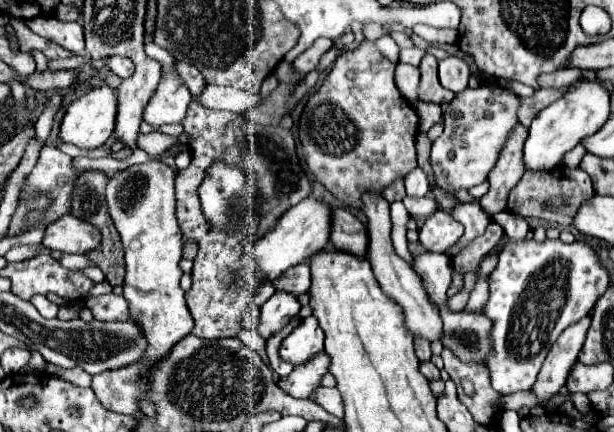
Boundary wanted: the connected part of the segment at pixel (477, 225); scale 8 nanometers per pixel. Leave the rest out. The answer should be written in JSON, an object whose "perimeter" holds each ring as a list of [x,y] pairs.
{"perimeter":[[[469,202],[469,204],[459,204],[455,210],[453,210],[453,216],[455,220],[459,220],[463,226],[465,226],[465,234],[461,236],[459,244],[455,248],[449,248],[445,254],[449,258],[457,256],[463,246],[467,246],[471,240],[483,236],[483,232],[487,230],[487,226],[491,224],[491,218],[487,214],[483,214],[483,208],[479,206],[479,202]]]}

